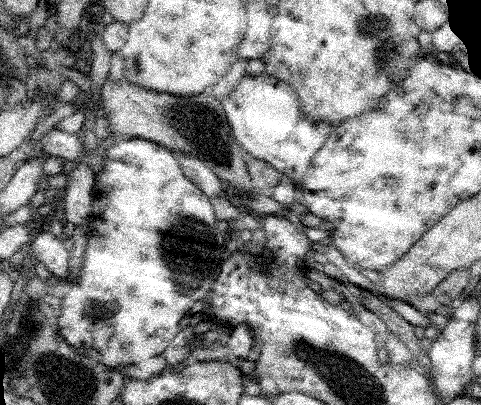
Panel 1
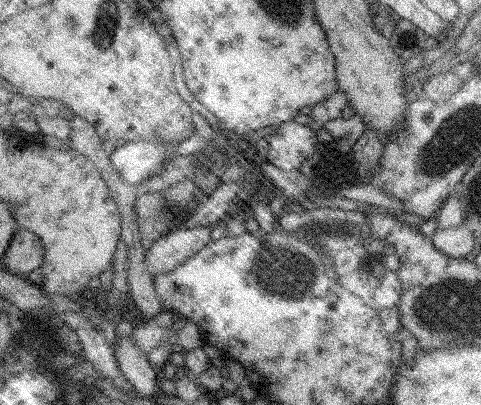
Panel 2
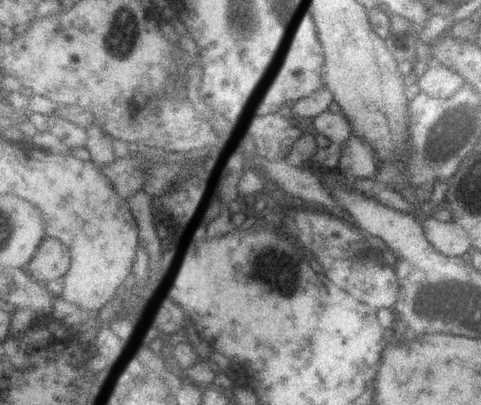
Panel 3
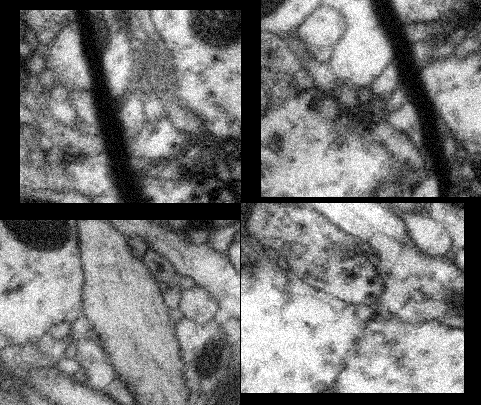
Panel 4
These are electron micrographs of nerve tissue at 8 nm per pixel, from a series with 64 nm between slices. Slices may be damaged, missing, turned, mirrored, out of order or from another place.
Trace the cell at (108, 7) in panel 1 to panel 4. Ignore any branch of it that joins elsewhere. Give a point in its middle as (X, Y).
(326, 28)

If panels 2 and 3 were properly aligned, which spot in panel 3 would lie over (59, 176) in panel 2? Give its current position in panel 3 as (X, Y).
(72, 182)

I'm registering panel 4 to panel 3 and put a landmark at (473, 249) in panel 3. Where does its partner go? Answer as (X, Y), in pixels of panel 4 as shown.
(456, 246)

